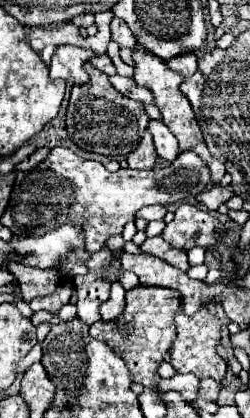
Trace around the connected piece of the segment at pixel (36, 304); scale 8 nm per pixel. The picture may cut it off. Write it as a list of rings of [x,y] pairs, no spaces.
[[[62,279],[62,283],[58,283],[56,291],[50,293],[50,295],[44,295],[44,297],[38,297],[38,299],[32,299],[30,301],[30,309],[32,311],[50,311],[50,313],[56,313],[58,309],[62,309],[68,301],[70,301],[70,295],[72,295],[74,287],[72,287],[72,281],[70,279]]]

